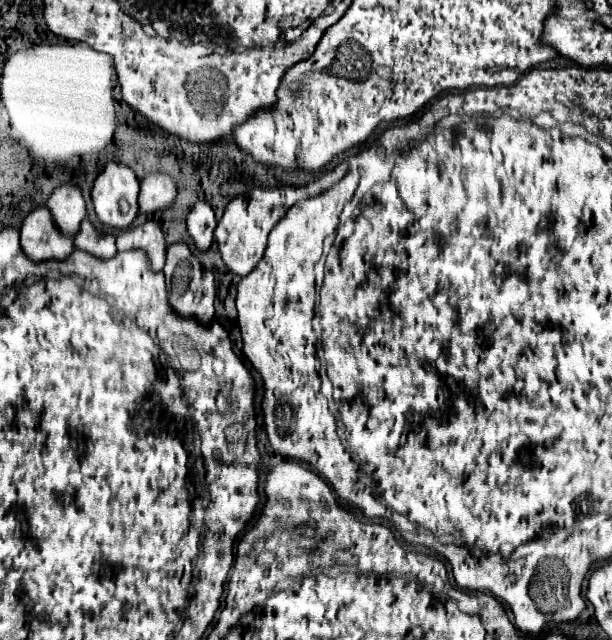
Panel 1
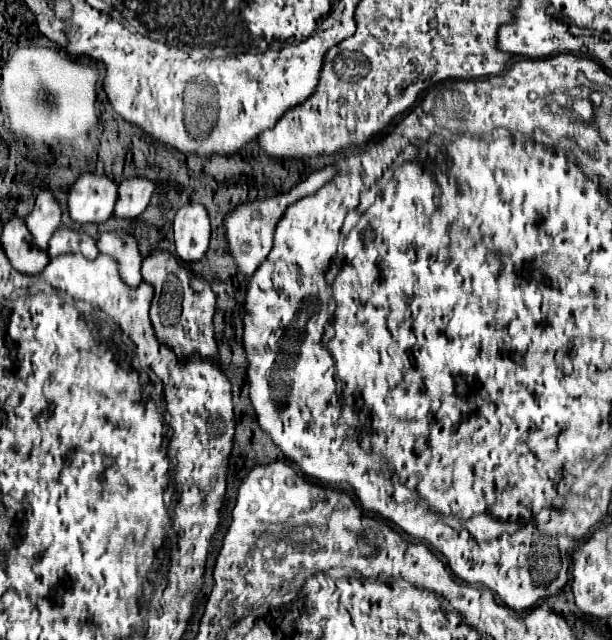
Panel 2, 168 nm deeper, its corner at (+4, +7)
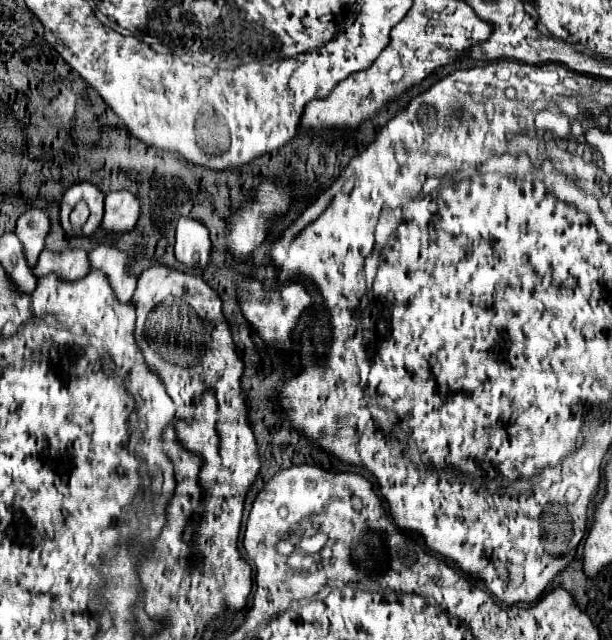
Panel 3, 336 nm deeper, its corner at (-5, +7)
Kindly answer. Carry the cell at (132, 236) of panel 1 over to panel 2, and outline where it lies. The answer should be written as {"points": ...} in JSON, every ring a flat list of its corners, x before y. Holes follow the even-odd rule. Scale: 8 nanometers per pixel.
{"points":[[126,231,102,233,96,241,96,247,100,249,100,253,116,259,118,269,120,269,120,279,126,285,130,285,130,287,140,285,140,281,142,281,142,277,140,277,142,255,138,251,138,241,134,239,134,235,130,235]]}

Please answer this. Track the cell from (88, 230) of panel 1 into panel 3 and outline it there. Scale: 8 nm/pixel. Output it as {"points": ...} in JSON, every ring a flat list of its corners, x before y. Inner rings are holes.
{"points":[[43,249,39,263,35,265,37,277,57,273,59,277,63,277,67,281,83,279,89,271,91,271,91,261,89,261,89,253,85,249,63,249,57,253]]}

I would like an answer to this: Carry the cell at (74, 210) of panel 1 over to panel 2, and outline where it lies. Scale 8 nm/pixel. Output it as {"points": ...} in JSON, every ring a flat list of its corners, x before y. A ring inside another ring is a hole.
{"points":[[40,191,34,201,34,209,26,215,24,223,32,233,32,245,46,249,52,233,60,227,60,207,50,191]]}

